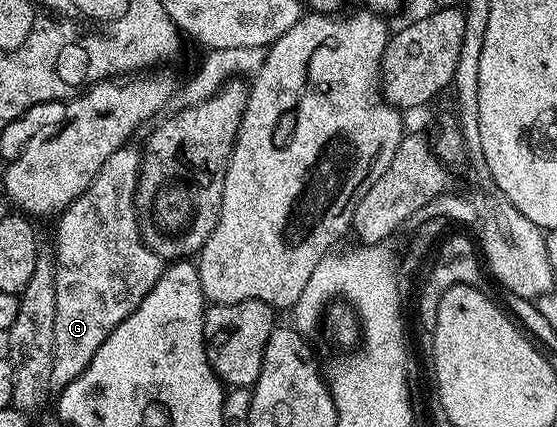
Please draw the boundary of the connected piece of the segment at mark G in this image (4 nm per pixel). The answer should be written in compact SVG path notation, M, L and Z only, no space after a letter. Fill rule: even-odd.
M126 147L115 151L95 175L95 179L60 214L55 248L55 343L51 387L54 391L66 389L91 363L95 351L103 347L107 335L123 323L139 307L139 303L161 278L163 262L145 245L141 228L137 225L137 180L141 174L140 148Z

